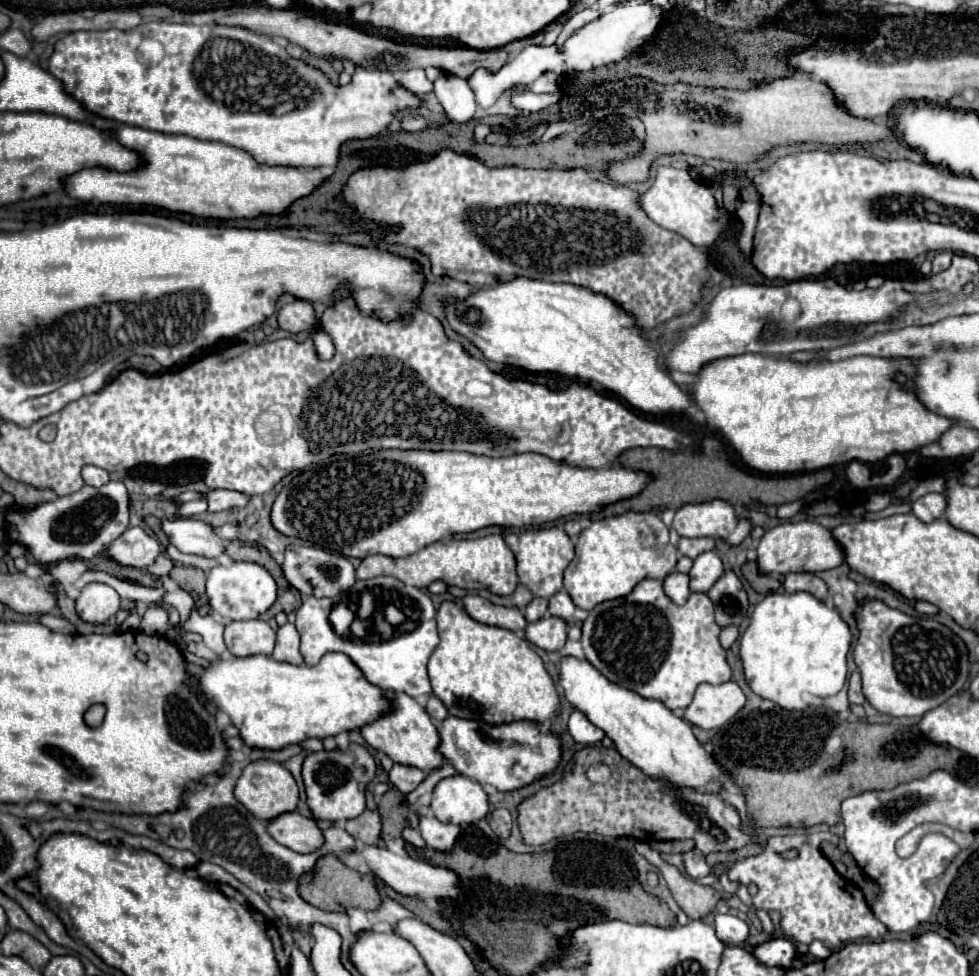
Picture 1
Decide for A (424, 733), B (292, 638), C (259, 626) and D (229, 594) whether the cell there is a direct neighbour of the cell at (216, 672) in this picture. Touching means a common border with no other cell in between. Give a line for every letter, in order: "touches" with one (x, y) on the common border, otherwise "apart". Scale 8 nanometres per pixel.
A: touches (380, 712)
B: touches (285, 661)
C: touches (258, 653)
D: apart

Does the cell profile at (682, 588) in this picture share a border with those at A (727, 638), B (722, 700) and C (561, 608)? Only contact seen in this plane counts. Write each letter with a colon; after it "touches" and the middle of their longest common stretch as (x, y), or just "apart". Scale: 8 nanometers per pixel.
A: apart
B: apart
C: apart

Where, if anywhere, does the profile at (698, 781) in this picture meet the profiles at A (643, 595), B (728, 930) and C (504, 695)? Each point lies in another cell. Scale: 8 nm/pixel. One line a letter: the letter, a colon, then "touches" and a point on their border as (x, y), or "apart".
A: touches (628, 687)
B: apart
C: touches (558, 689)

